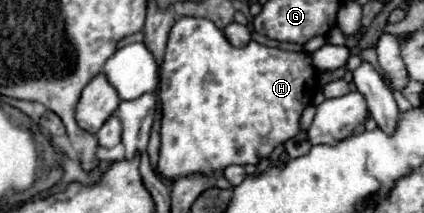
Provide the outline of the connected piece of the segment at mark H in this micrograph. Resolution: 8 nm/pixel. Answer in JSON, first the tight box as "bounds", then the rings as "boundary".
{"bounds":[156,17,318,179],"boundary":[[[182,17],[174,23],[172,31],[170,31],[170,37],[168,37],[168,45],[166,45],[166,53],[164,53],[164,61],[162,61],[162,71],[160,71],[160,91],[158,91],[158,97],[160,97],[160,103],[162,103],[162,127],[160,127],[160,157],[158,157],[158,165],[156,165],[156,171],[166,177],[166,179],[178,179],[178,177],[188,177],[188,175],[220,175],[224,173],[226,167],[230,165],[248,165],[248,163],[254,163],[258,165],[262,159],[268,159],[270,153],[286,143],[288,139],[292,139],[300,127],[298,127],[298,121],[300,121],[300,113],[304,111],[306,105],[312,103],[312,97],[318,89],[318,73],[312,65],[312,57],[310,53],[306,51],[282,51],[282,49],[276,49],[276,47],[264,47],[264,45],[258,45],[256,41],[252,41],[250,45],[246,47],[232,47],[224,33],[210,21],[210,19],[202,19],[202,17]]]}

